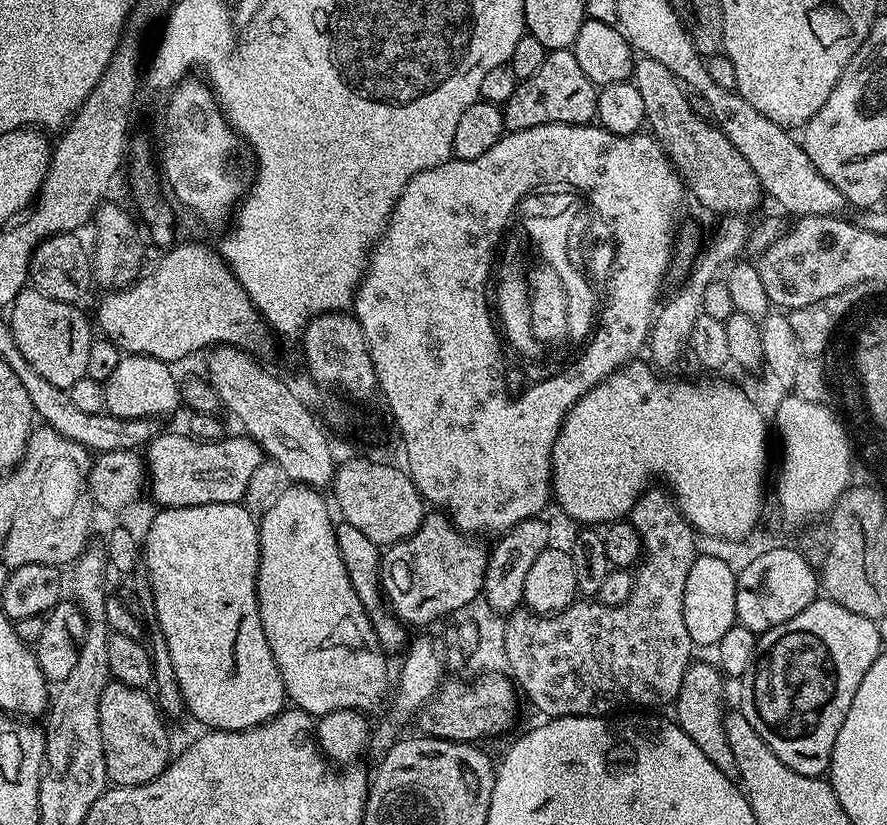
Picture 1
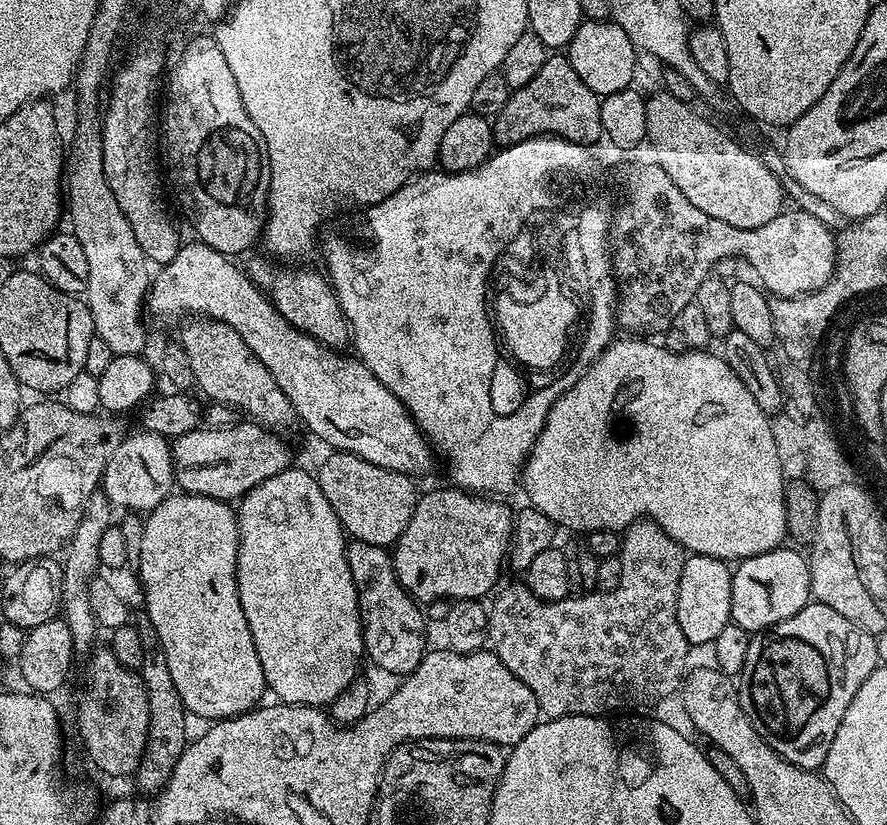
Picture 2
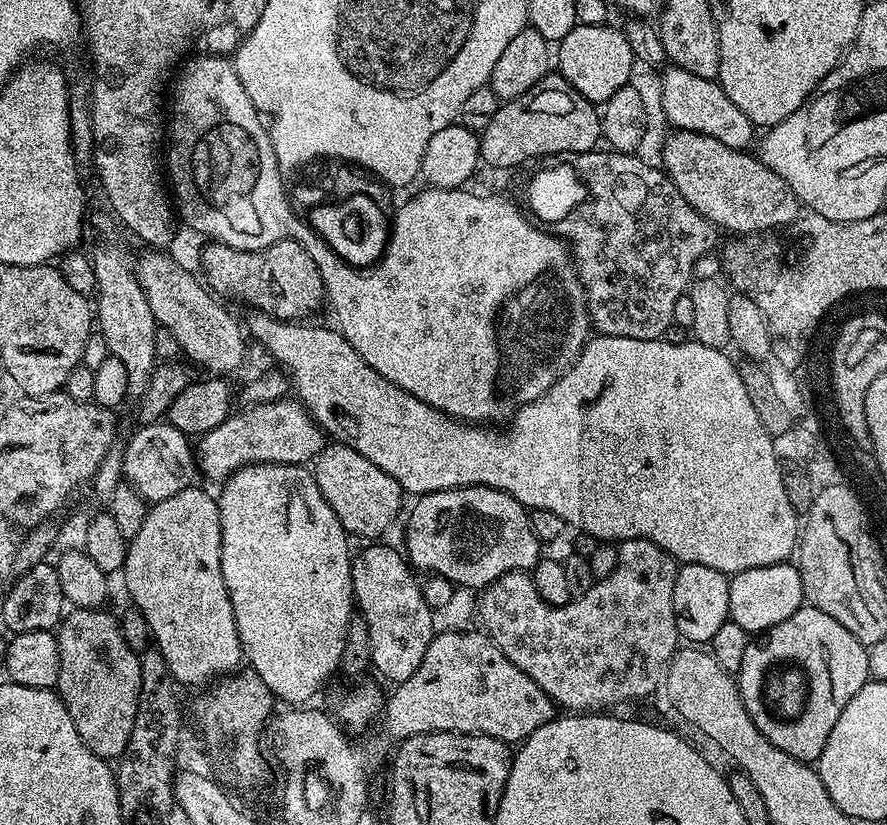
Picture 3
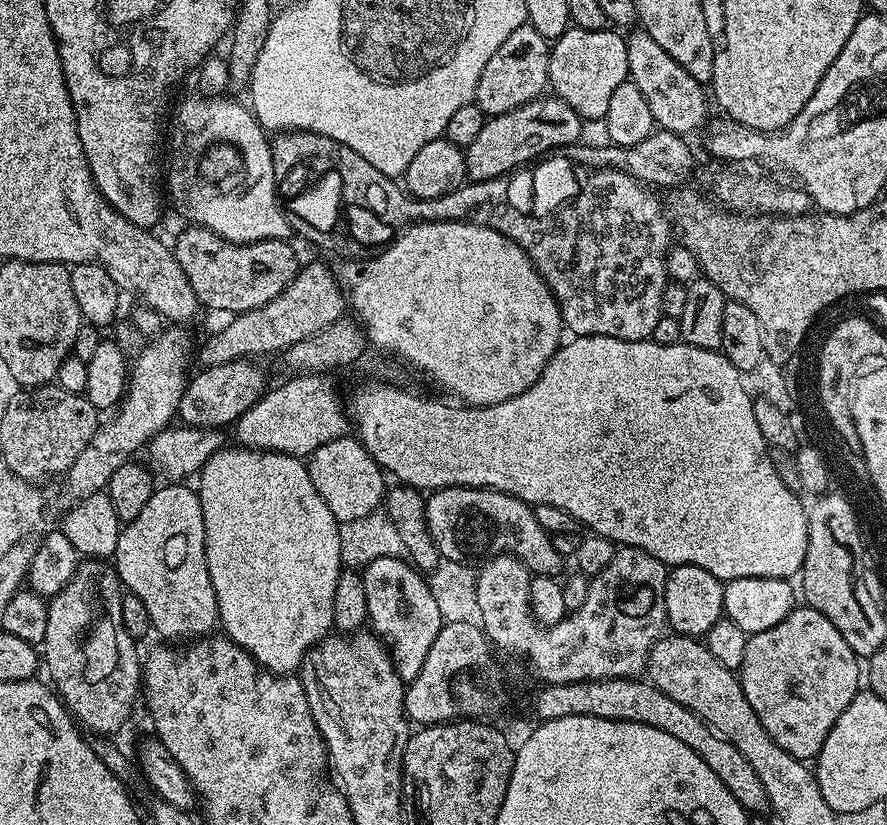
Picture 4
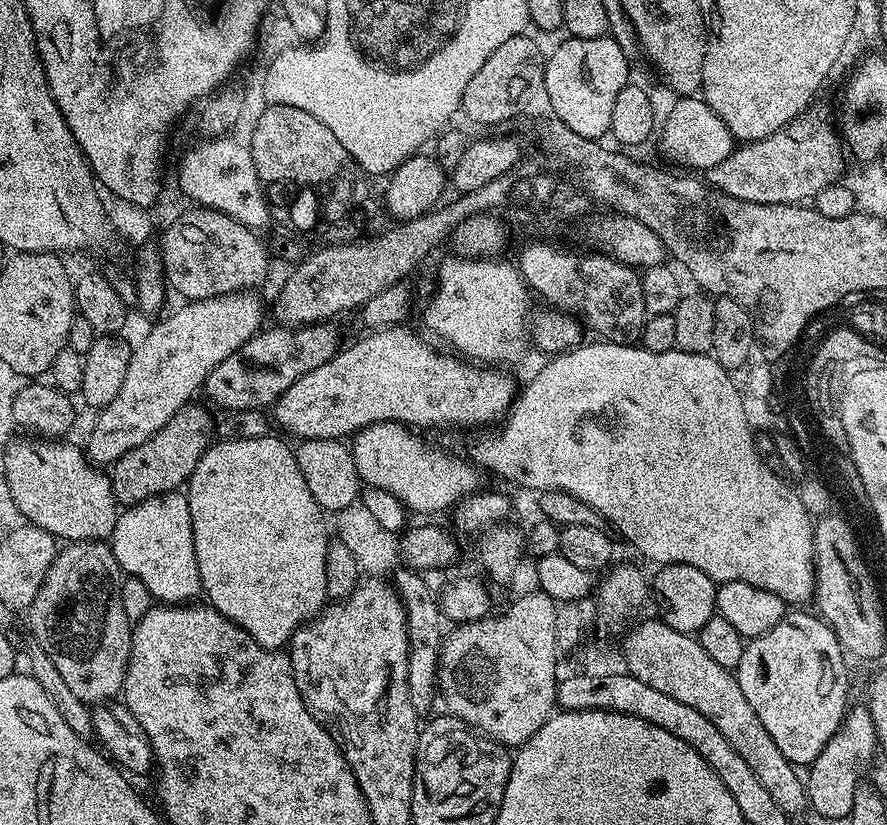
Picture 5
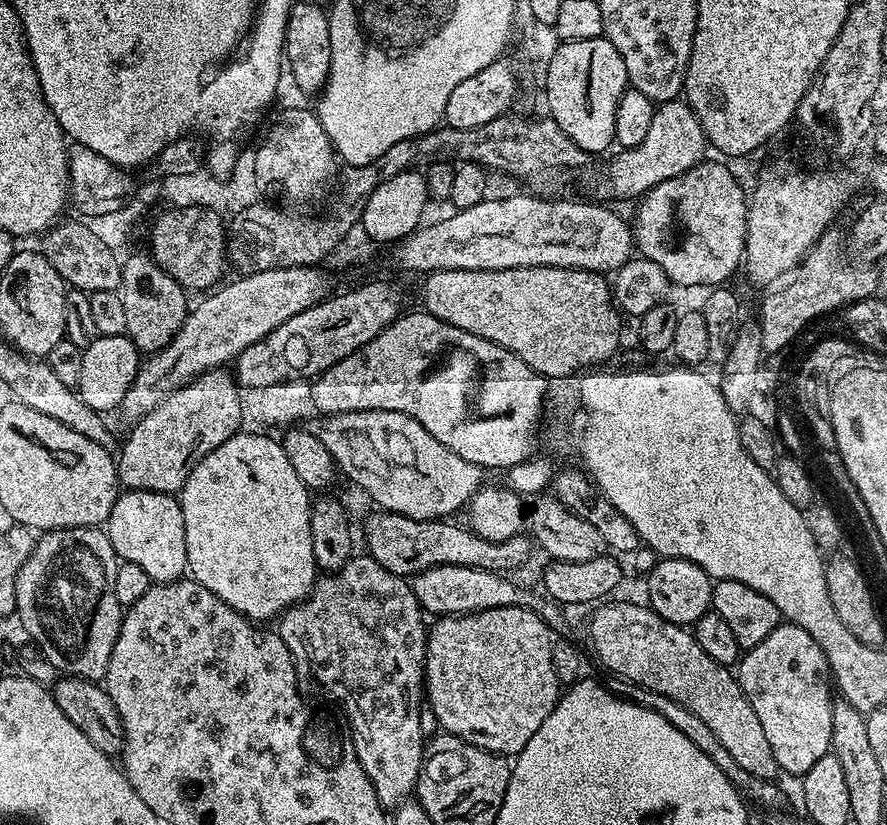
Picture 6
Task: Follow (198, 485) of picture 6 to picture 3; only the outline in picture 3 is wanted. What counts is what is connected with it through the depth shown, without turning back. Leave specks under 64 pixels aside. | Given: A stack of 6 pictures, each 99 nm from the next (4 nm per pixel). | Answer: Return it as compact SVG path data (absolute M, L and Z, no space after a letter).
M246 464L243 468L239 468L235 474L229 476L227 480L223 481L221 492L218 492L218 503L220 505L220 529L222 530L222 578L226 578L226 590L230 594L230 606L234 606L234 622L238 626L238 638L240 645L244 651L244 660L249 664L251 671L258 674L258 678L262 678L262 682L266 682L266 686L271 690L273 697L277 701L285 700L285 705L288 706L304 706L309 703L311 696L316 696L320 692L320 687L331 678L332 675L337 675L340 667L340 659L342 658L342 650L346 646L346 626L350 622L350 618L354 615L354 599L351 582L351 564L352 556L348 552L348 543L350 537L345 532L342 522L338 522L338 518L334 514L334 510L330 510L330 506L326 502L326 498L322 498L322 490L318 490L318 482L315 475L307 467L298 464Z

